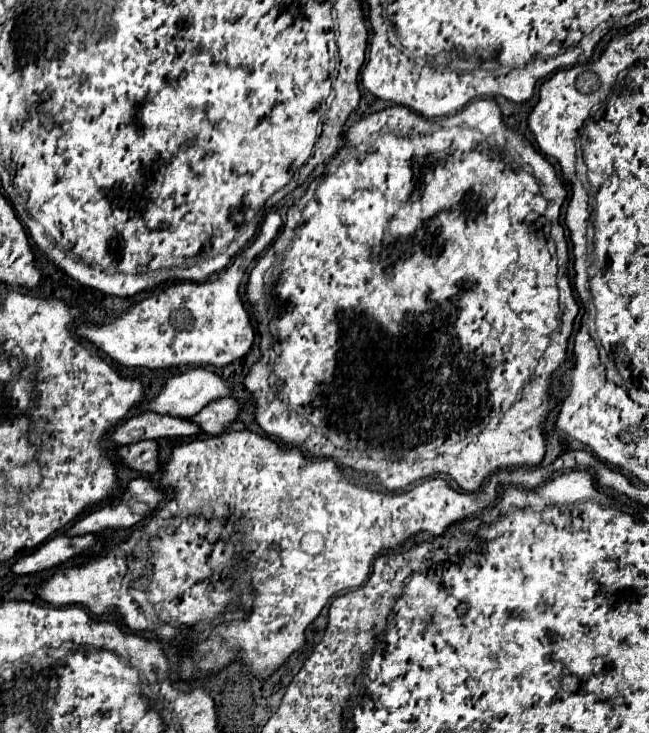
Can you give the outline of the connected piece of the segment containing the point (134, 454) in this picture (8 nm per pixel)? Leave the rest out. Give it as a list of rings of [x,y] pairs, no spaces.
[[[141,440],[141,442],[129,444],[129,446],[121,446],[119,456],[133,470],[147,472],[147,474],[157,474],[161,470],[157,440]]]

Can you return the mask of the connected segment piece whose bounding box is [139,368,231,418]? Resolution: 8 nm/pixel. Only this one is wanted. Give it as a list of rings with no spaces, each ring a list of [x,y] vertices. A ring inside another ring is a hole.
[[[191,368],[179,376],[171,376],[163,384],[161,394],[151,404],[143,404],[139,412],[153,410],[159,414],[191,418],[209,402],[225,396],[231,396],[231,388],[219,374],[205,368]]]

